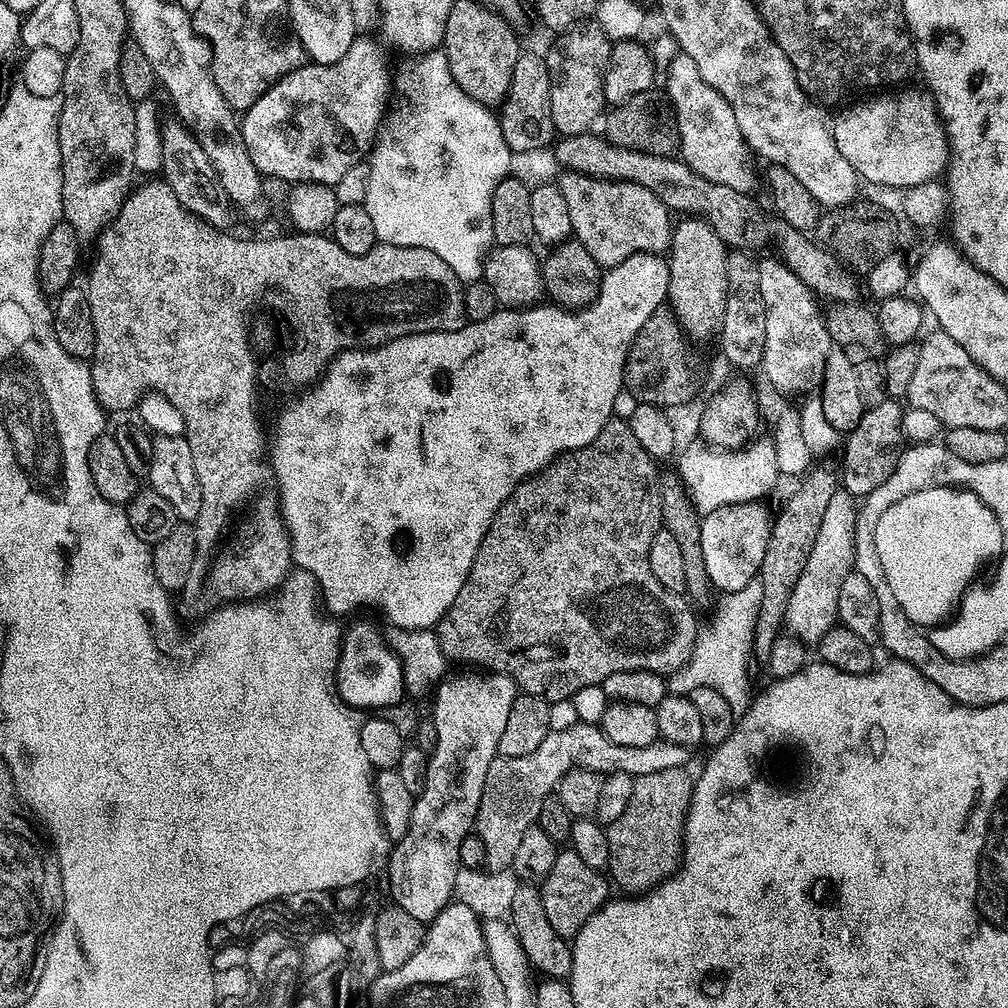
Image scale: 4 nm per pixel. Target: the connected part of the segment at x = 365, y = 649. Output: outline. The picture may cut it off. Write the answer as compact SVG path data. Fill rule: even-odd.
M358 618L353 619L350 624L351 625L348 628L345 627L345 630L343 631L341 637L339 664L336 667L336 690L339 696L352 708L355 708L357 710L363 710L363 708L366 710L370 709L370 712L383 710L390 705L396 705L401 703L405 699L404 688L406 692L406 673L404 671L403 663L400 657L397 656L397 654L393 651L391 647L389 647L387 637L383 634L383 631L380 628L370 624L362 624Z

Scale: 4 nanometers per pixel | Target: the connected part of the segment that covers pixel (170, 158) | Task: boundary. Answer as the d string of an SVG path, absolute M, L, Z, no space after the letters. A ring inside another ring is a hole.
M180 126L178 130L167 133L164 143L164 163L162 165L162 179L174 190L178 202L191 215L217 230L229 227L232 220L233 205L228 202L226 190L222 190L222 182L218 182L218 174L214 166L210 166L210 158L206 158L206 150L187 128Z

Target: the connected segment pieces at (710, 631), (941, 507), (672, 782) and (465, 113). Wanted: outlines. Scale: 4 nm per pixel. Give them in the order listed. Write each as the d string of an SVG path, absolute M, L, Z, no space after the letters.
M753 578L748 585L723 597L708 629L696 637L696 645L687 664L678 672L671 673L666 683L672 694L687 694L698 690L698 686L710 686L726 698L733 717L743 716L750 703L748 696L748 664L753 659L752 639L755 622L762 602L762 586L759 579Z
M928 487L900 498L883 511L875 531L875 549L887 585L918 628L937 627L955 613L981 564L1002 554L1004 540L1006 533L994 512L972 491L952 487Z
M675 768L635 777L630 806L607 825L610 856L606 872L611 883L624 891L621 893L647 894L680 869L684 859L684 823L694 783L686 773L684 768Z
M442 50L426 52L415 58L404 58L404 61L394 68L394 104L395 100L396 108L389 107L387 109L380 130L376 133L376 139L370 149L370 155L366 160L370 166L370 190L366 190L363 205L374 222L374 234L381 244L414 246L438 254L438 258L442 258L442 262L446 262L446 266L450 266L450 270L454 270L461 285L472 284L483 277L486 251L493 243L492 194L494 186L513 171L514 153L508 149L506 140L502 138L497 113L489 105L480 104L474 98L470 98L470 94L466 94L466 90L462 90L458 86L458 82L454 82L454 74L450 74L450 62Z

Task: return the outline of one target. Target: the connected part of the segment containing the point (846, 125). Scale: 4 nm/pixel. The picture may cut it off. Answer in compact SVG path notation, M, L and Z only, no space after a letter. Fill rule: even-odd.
M920 88L888 90L883 94L872 94L869 100L840 112L831 117L834 146L838 146L838 154L854 166L856 175L861 181L881 184L884 188L901 188L907 190L925 184L931 180L940 180L947 173L950 165L950 145L946 125L936 111L936 100L931 92Z

